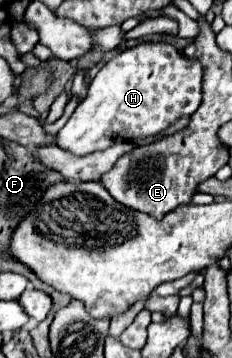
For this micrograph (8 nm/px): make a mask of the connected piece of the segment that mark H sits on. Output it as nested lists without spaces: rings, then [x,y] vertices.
[[[148,42],[124,50],[104,64],[90,82],[88,96],[56,134],[56,144],[76,156],[86,156],[116,142],[156,136],[180,116],[196,112],[202,100],[202,74],[198,60],[184,58],[174,46],[164,42]]]

